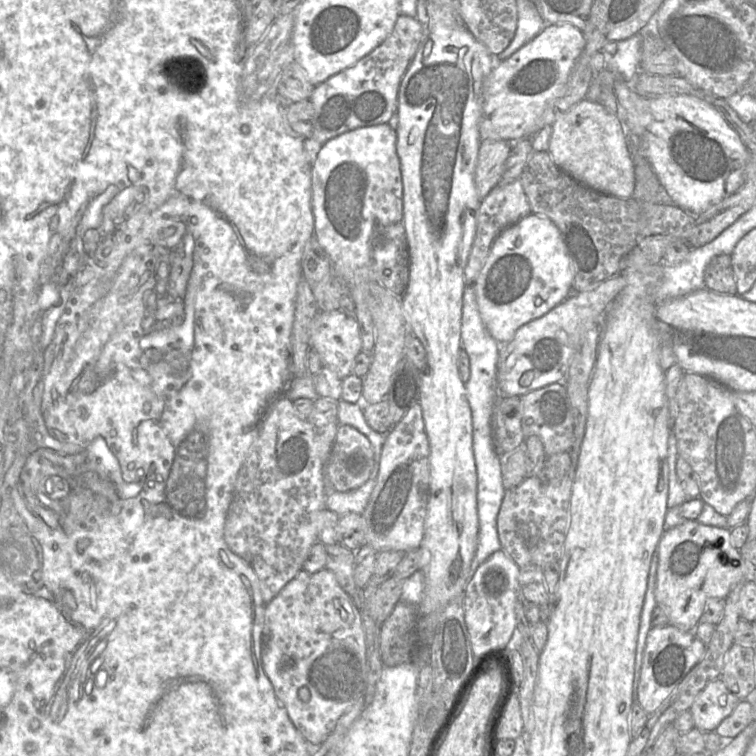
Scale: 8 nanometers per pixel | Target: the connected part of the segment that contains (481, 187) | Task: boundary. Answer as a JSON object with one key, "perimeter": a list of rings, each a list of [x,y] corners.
{"perimeter":[[[490,139],[481,141],[474,174],[475,186],[481,199],[499,183],[512,149],[511,143]]]}

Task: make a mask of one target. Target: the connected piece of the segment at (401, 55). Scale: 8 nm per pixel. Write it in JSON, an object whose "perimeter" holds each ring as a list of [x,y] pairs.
{"perimeter":[[[399,15],[392,32],[379,46],[351,67],[315,86],[309,98],[315,109],[313,130],[310,138],[305,139],[311,139],[314,142],[324,144],[331,138],[344,132],[361,127],[388,123],[393,116],[396,116],[401,80],[422,43],[425,33],[425,26],[416,17]]]}

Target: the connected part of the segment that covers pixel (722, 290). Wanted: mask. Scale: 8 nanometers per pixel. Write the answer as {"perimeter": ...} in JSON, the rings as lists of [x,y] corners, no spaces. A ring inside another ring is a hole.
{"perimeter":[[[730,255],[715,256],[704,273],[705,287],[718,294],[736,295],[736,281]]]}

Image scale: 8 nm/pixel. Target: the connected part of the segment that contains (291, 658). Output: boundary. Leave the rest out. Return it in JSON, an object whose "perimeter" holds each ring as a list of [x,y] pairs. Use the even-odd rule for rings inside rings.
{"perimeter":[[[324,568],[314,573],[301,570],[265,605],[261,658],[275,695],[294,726],[310,746],[322,744],[344,712],[364,694],[369,673],[366,637],[359,606],[342,589],[330,570]],[[300,688],[310,690],[311,698],[307,702],[299,698]]]}

